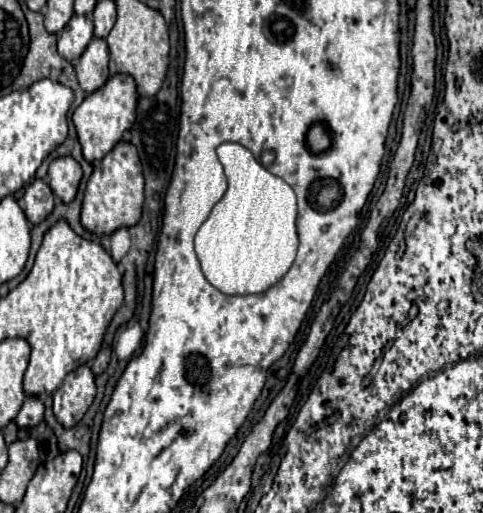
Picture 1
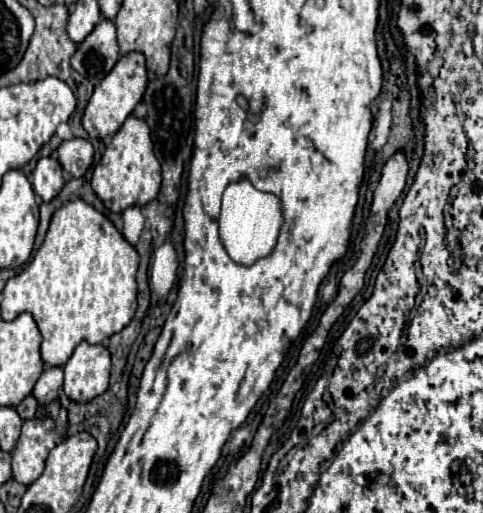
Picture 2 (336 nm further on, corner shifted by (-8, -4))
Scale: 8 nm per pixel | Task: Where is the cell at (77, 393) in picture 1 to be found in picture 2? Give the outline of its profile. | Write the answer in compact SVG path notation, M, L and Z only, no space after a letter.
M82 343L64 365L64 393L74 403L88 403L108 389L108 377L108 349Z

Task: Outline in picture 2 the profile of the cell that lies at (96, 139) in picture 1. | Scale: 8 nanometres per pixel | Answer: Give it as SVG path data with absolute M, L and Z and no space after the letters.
M130 53L130 55L120 57L118 67L114 67L114 71L110 71L110 75L106 75L106 79L94 89L94 93L86 105L86 111L82 117L82 125L84 125L86 133L92 139L114 137L118 133L118 129L122 127L122 123L132 115L134 107L140 103L146 83L148 83L148 77L146 77L144 55Z

